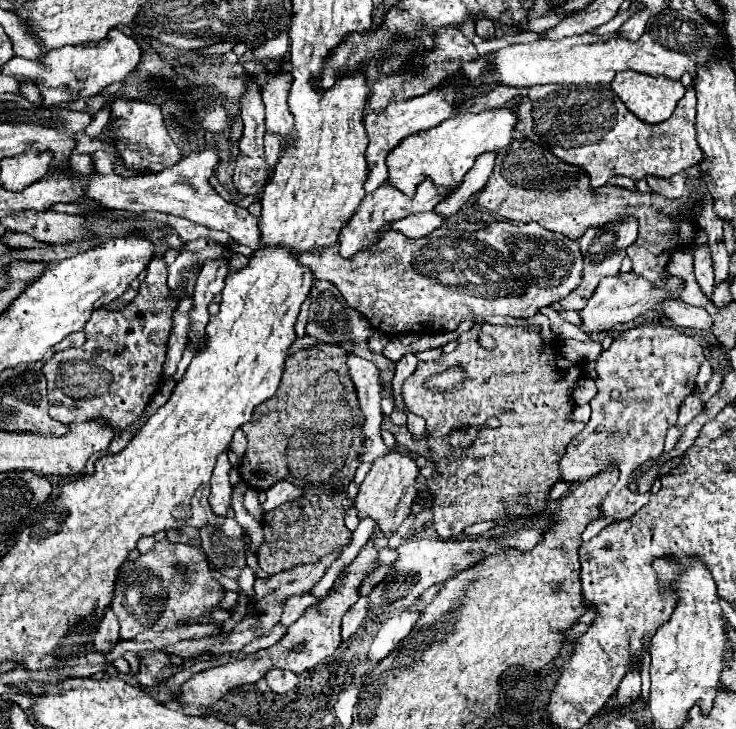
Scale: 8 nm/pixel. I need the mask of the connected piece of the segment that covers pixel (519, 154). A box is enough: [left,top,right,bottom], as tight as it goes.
[477,138,697,286]

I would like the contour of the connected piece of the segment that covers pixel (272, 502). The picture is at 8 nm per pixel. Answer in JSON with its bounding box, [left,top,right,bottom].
[263,480,303,510]

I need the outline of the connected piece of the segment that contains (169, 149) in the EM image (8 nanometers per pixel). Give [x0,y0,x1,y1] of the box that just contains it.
[111,98,181,172]

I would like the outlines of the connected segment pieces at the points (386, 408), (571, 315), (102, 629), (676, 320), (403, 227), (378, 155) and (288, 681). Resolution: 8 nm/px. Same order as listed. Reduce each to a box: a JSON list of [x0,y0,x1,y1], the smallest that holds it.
[[307,280,395,415],[551,303,581,327],[95,612,119,658],[661,300,711,330],[389,212,445,238],[364,84,455,194],[265,670,299,694]]

